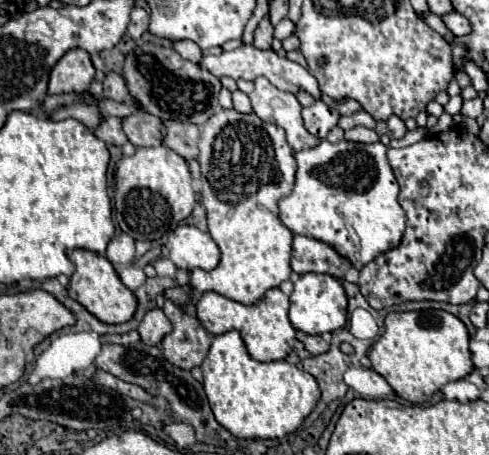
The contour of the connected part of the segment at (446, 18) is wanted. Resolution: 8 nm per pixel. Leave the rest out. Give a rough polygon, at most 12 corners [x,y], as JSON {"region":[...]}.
{"region":[[457,12],[441,20],[455,36],[469,34],[469,20]]}

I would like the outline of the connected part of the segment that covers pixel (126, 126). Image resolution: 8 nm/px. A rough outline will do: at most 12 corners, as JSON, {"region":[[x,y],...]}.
{"region":[[149,112],[123,118],[133,146],[161,144],[161,120]]}

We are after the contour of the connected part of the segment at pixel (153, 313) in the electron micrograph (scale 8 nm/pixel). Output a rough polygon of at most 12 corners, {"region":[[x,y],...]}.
{"region":[[153,308],[139,324],[145,344],[157,346],[173,330],[161,308]]}

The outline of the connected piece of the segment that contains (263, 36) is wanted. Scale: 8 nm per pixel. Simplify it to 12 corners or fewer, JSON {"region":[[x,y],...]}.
{"region":[[265,16],[255,30],[257,48],[271,48],[273,26]]}

